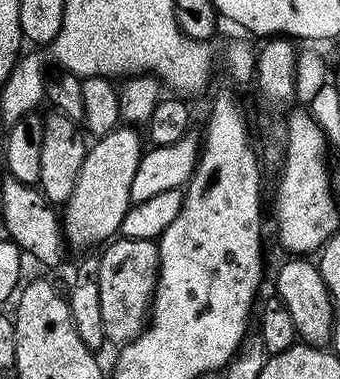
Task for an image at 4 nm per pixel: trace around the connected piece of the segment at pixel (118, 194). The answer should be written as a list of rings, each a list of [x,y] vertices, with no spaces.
[[[117,127],[107,133],[105,137],[93,140],[88,145],[88,154],[84,156],[80,174],[74,183],[74,191],[62,205],[62,237],[67,244],[69,241],[70,244],[84,249],[87,245],[98,244],[97,246],[99,246],[119,234],[122,219],[126,215],[129,205],[133,204],[130,183],[134,183],[134,171],[138,171],[138,163],[142,156],[140,137],[136,133],[139,132],[132,127]]]

